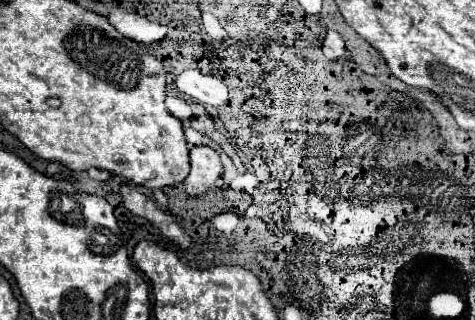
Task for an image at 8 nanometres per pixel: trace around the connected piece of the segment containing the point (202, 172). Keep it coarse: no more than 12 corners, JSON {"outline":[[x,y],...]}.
{"outline":[[209,146],[191,148],[185,192],[203,196],[223,174],[219,154]]}

